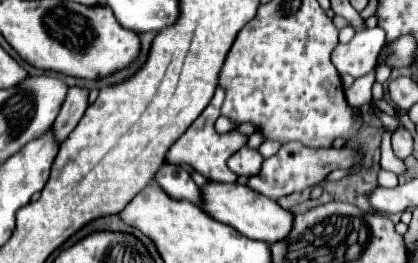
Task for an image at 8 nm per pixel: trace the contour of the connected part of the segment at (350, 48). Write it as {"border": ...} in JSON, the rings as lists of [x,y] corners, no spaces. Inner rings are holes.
{"border":[[[375,26],[371,30],[357,32],[347,44],[337,44],[331,52],[331,60],[339,74],[359,78],[375,68],[383,44],[385,44],[383,30]]]}

